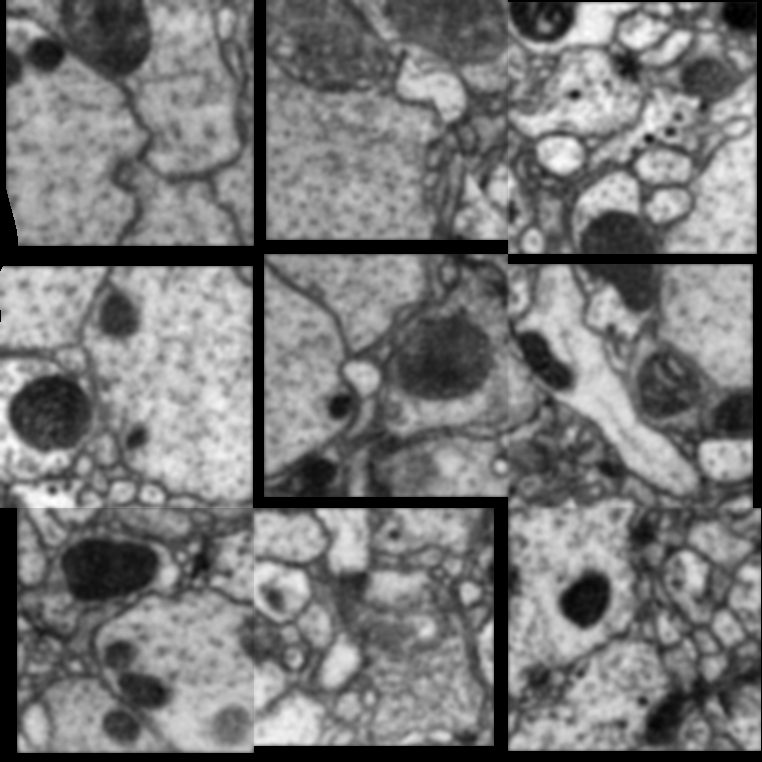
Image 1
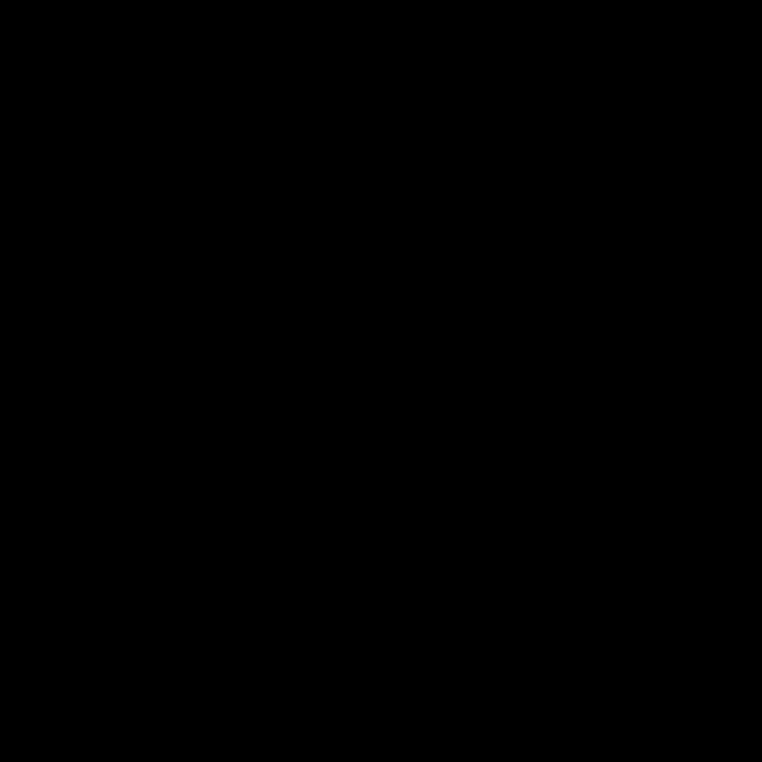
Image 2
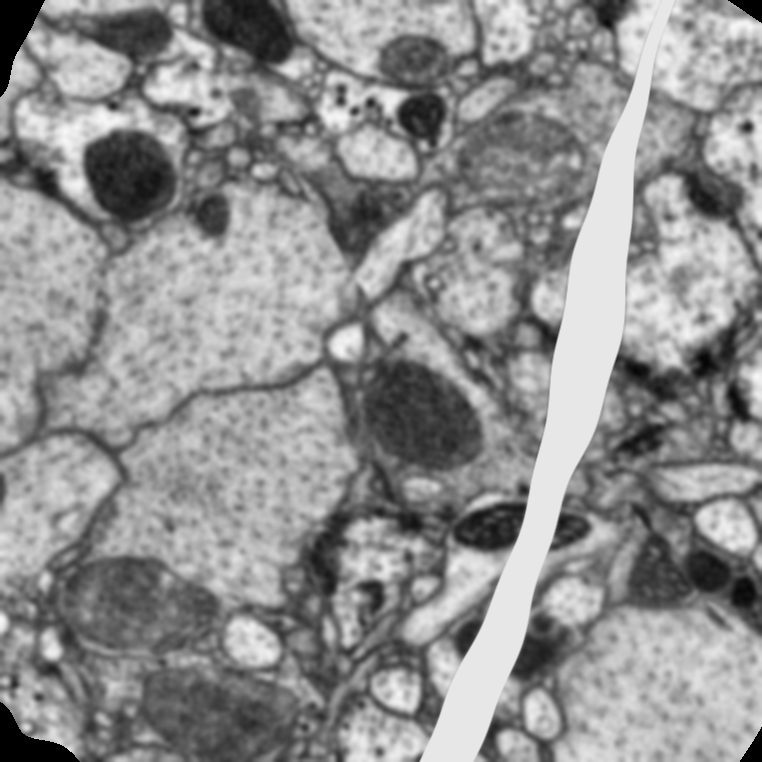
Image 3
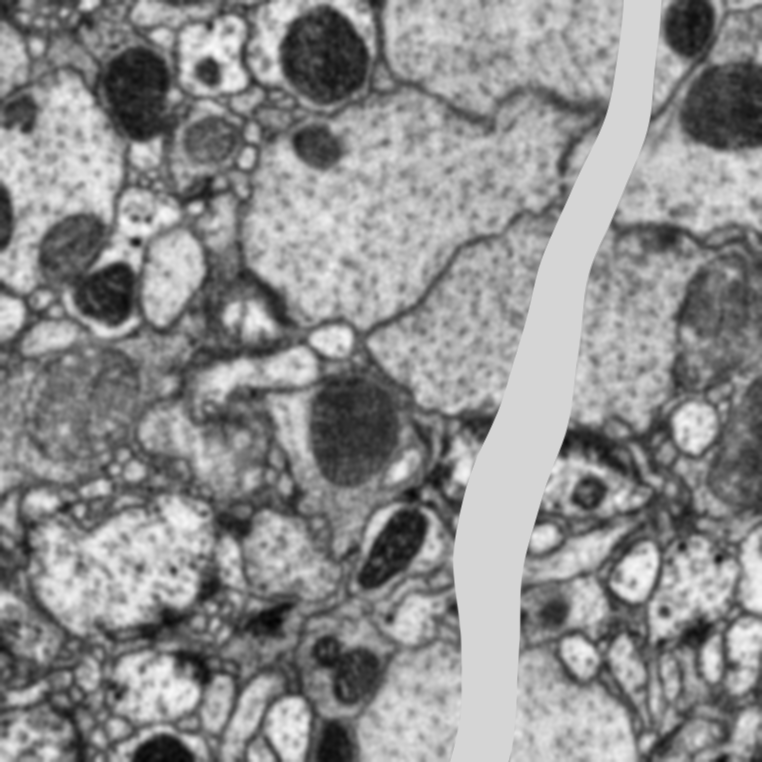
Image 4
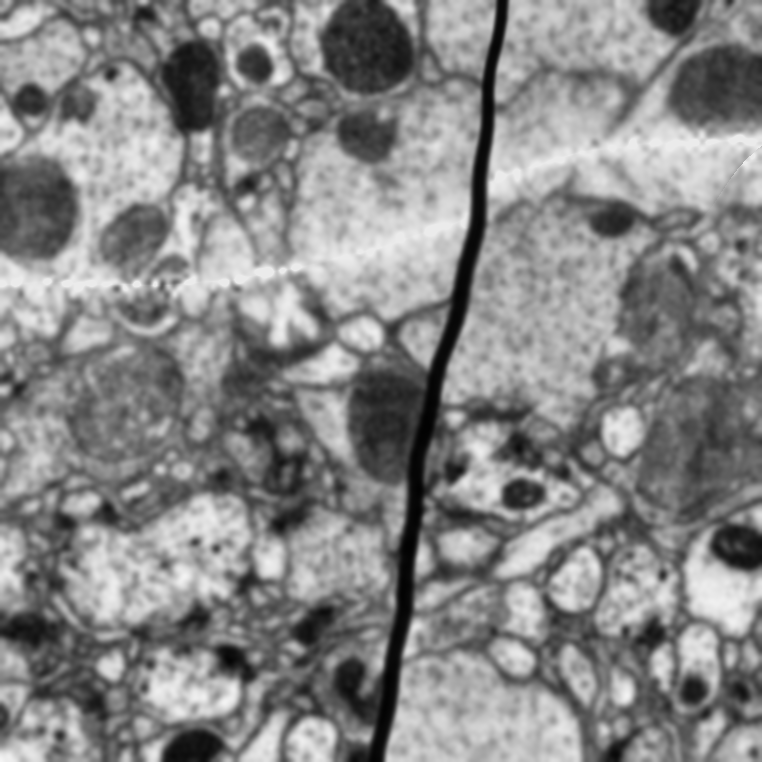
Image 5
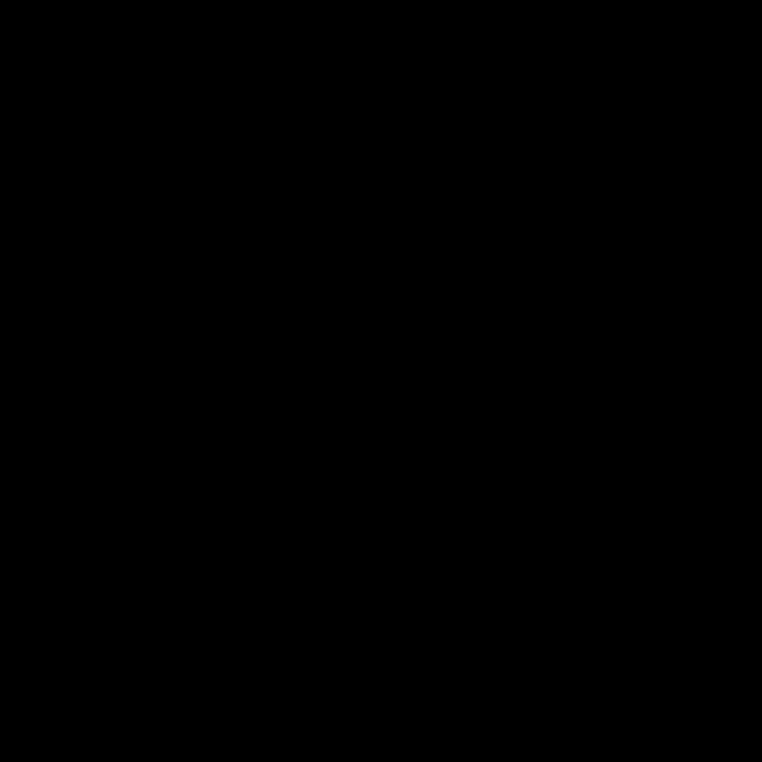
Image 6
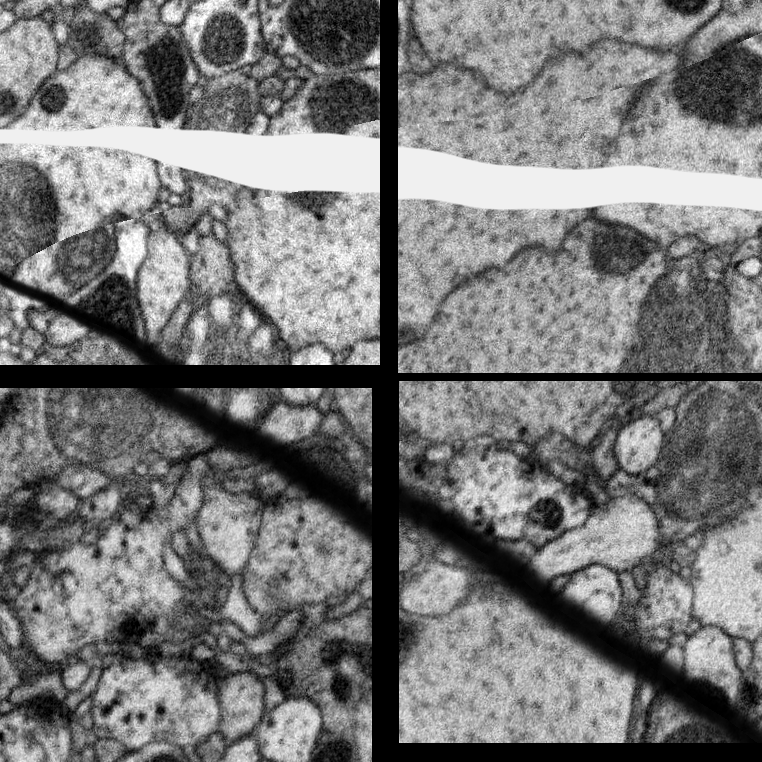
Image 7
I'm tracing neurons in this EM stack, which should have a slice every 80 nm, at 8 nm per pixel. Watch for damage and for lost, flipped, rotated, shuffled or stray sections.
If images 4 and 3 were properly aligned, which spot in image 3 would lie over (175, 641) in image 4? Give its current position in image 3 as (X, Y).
(723, 370)

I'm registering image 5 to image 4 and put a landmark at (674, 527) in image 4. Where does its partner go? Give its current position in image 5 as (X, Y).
(614, 532)

